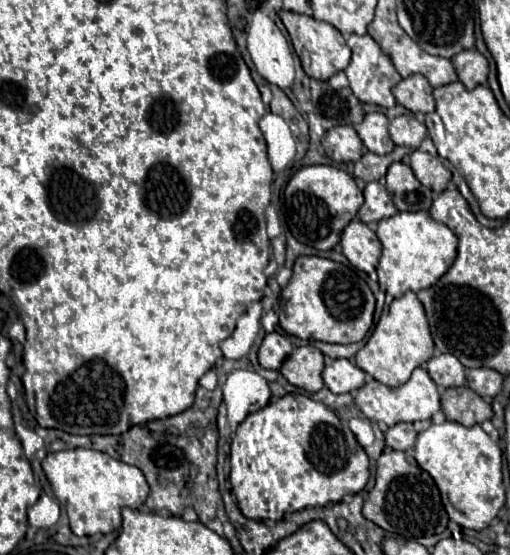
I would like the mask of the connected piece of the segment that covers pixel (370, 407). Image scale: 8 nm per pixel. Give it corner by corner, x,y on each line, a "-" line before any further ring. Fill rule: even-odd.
420,366
412,372
412,378
398,386
390,388
374,378
370,378
356,394
356,406
362,410
362,414
372,422
386,422
388,426
394,426
398,422
411,422
418,434
422,430
428,430
432,424
444,424
446,417
441,410
440,394
432,378
428,378
428,372

